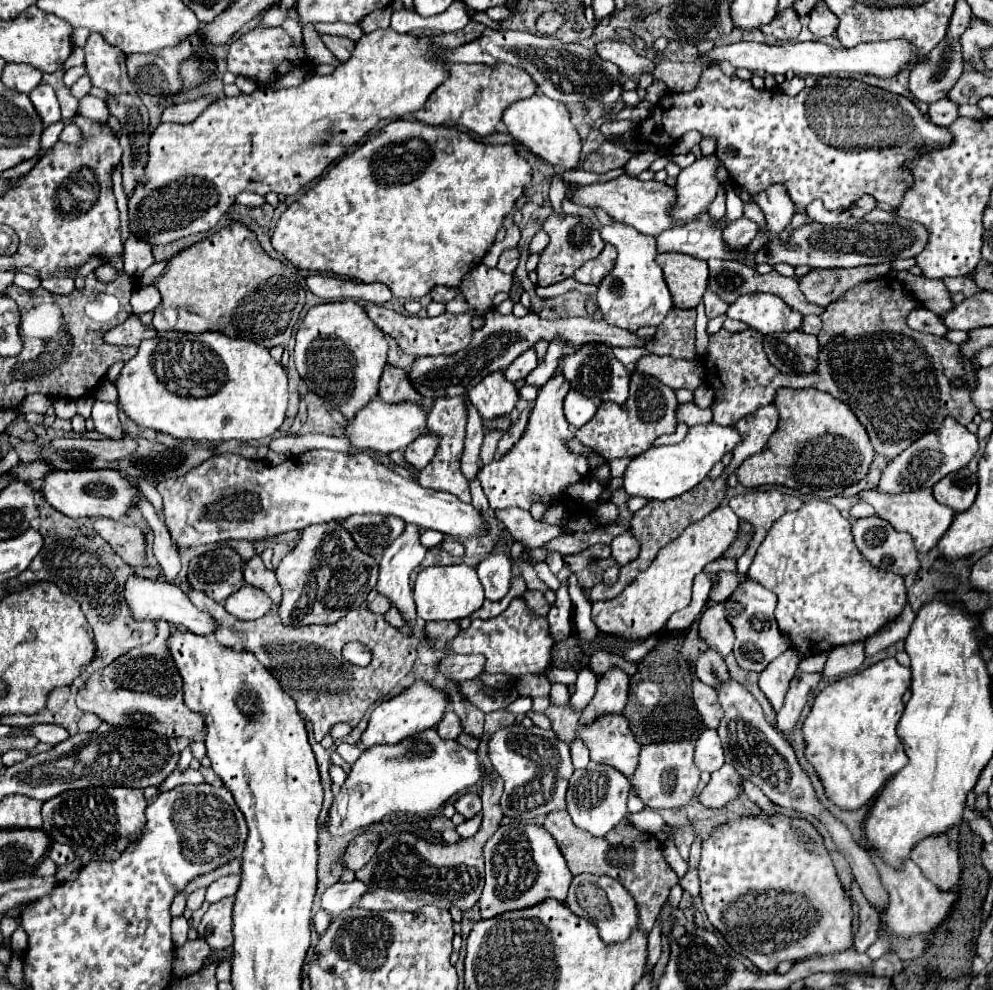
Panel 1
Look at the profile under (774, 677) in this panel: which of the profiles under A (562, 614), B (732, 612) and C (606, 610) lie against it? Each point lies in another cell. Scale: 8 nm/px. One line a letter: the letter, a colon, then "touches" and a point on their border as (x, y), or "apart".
A: apart
B: touches (772, 660)
C: apart

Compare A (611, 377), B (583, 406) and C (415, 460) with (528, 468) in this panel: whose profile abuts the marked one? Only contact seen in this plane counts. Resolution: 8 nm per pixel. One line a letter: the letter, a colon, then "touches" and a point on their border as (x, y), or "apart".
A: touches (565, 379)
B: touches (563, 409)
C: apart

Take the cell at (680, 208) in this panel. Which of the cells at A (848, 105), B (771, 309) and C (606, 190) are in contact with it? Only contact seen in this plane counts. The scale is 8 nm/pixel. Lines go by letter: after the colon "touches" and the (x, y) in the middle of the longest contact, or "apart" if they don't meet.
A: touches (717, 159)
B: apart
C: touches (672, 206)

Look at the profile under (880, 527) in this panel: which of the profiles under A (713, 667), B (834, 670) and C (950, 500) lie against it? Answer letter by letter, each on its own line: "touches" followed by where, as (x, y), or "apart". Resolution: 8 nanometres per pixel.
A: apart
B: apart
C: apart

